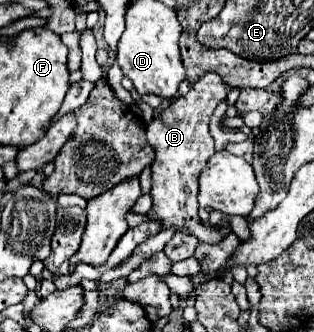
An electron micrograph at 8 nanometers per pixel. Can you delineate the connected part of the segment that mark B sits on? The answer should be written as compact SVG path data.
M204 73L200 81L194 83L192 91L184 97L176 97L170 107L166 107L156 119L146 125L146 139L156 149L156 159L152 163L152 209L148 219L162 223L162 229L186 231L198 237L200 243L220 243L230 235L232 227L224 219L218 225L200 221L198 217L198 177L208 159L214 155L214 141L208 131L208 121L216 105L226 97L226 87L220 75Z

